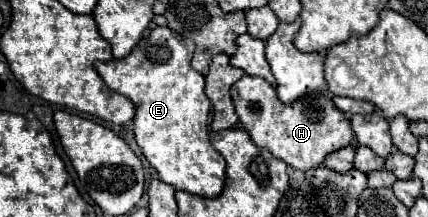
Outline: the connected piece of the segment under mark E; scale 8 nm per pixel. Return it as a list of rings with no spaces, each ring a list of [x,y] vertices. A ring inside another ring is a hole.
[[[157,26],[127,58],[97,62],[95,70],[111,90],[133,100],[137,108],[135,140],[157,170],[159,180],[195,196],[215,198],[223,192],[225,160],[207,136],[211,102],[205,94],[205,78],[191,68],[193,50],[193,42]]]

